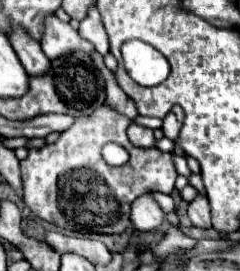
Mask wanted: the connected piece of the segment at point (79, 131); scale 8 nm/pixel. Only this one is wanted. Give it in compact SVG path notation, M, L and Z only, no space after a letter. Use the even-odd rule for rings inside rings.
M102 105L100 109L96 109L90 117L80 117L76 119L76 123L64 131L60 135L60 139L52 145L44 145L42 149L30 149L28 157L24 161L20 161L20 169L22 169L22 181L24 181L24 203L30 207L32 213L36 213L36 217L54 223L62 229L72 229L78 233L124 233L130 225L130 205L136 197L148 193L148 191L158 191L158 193L166 193L170 195L174 191L174 181L176 181L176 169L172 163L172 155L170 153L160 153L158 149L150 147L150 149L140 149L134 147L128 137L126 137L126 129L128 129L128 117L118 113L114 107L110 105ZM114 141L118 145L122 145L124 149L128 149L130 153L130 161L122 167L110 167L100 151L102 147Z

